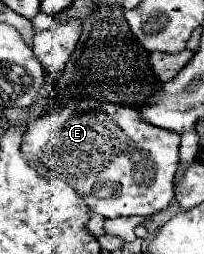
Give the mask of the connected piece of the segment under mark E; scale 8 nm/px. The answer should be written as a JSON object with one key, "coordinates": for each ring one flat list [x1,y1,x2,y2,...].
{"coordinates":[[58,99,52,111,42,113,30,121,22,151,28,155,30,165,38,167,38,173,46,179,56,177,72,185,82,197,88,197,88,205,94,213,104,217,152,217,166,209,174,199,174,173,178,167,180,137,172,131,162,131,140,121,138,111,124,103,110,103,102,99]]}

